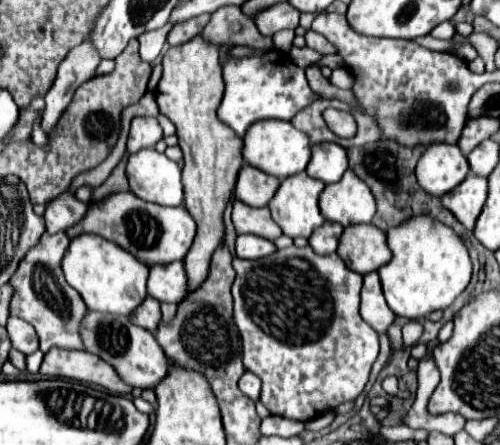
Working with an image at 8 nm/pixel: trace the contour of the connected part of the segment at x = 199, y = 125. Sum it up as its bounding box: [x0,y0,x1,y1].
[158,34,242,288]

